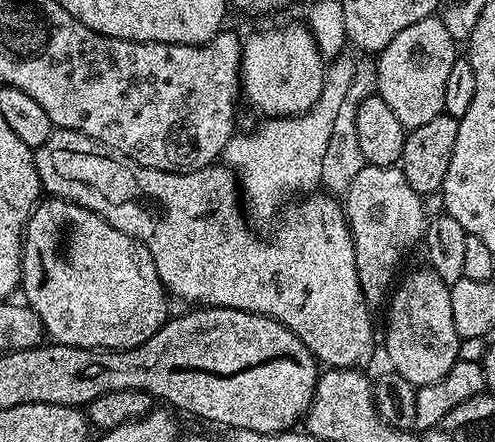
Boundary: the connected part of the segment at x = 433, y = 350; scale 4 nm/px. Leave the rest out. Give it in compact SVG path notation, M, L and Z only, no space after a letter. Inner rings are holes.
M431 268L412 270L399 279L387 299L388 323L382 330L382 350L388 353L388 362L395 373L401 374L414 387L434 384L454 368L460 357L460 340L454 328L454 312L450 312L450 287Z

